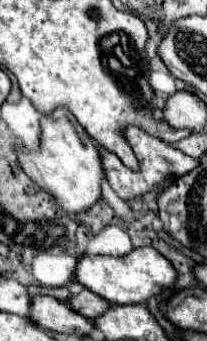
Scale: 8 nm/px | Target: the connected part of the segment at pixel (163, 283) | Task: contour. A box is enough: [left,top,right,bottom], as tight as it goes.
[75,248,177,304]

